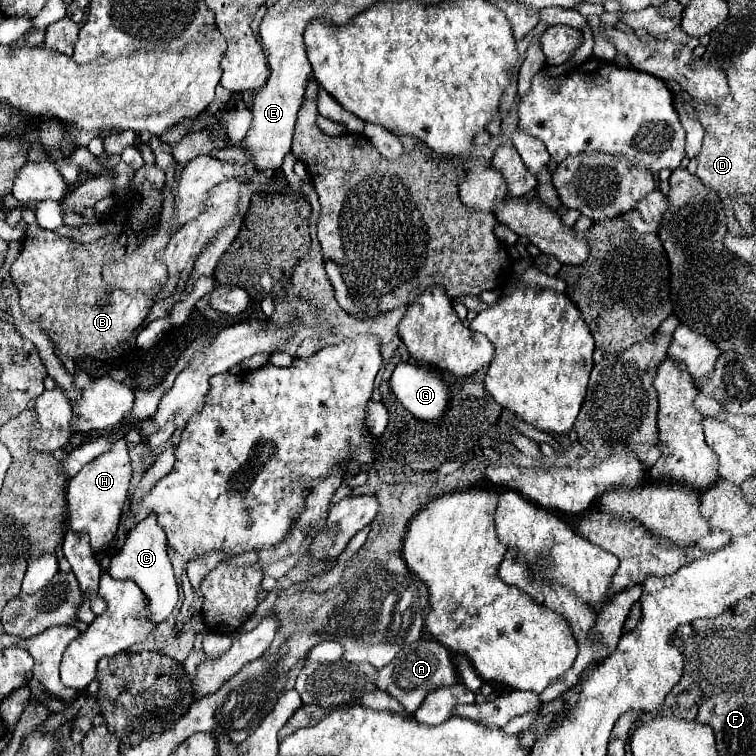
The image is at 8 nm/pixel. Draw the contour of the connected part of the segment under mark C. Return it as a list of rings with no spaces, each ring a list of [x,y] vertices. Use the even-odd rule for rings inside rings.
[[[155,513],[151,517],[145,517],[139,525],[135,525],[123,543],[123,547],[111,557],[111,567],[109,573],[113,579],[133,579],[143,593],[149,599],[149,613],[147,617],[153,623],[165,621],[175,603],[177,603],[177,581],[173,575],[173,567],[167,555],[167,543],[165,543],[165,533],[155,521]]]

